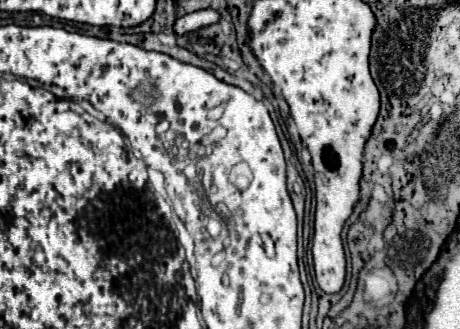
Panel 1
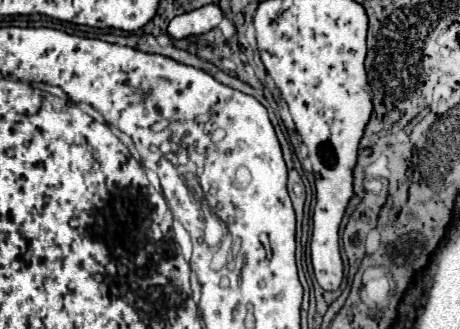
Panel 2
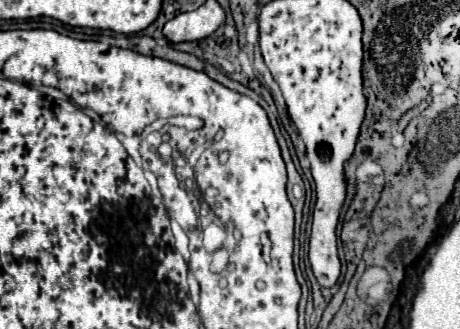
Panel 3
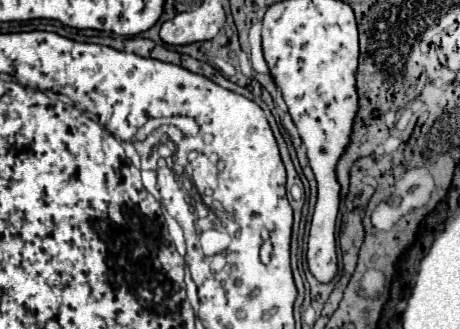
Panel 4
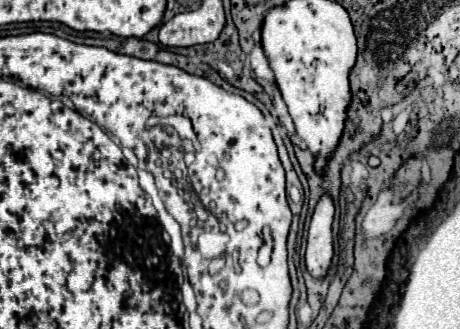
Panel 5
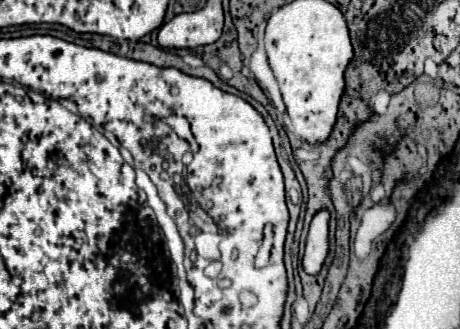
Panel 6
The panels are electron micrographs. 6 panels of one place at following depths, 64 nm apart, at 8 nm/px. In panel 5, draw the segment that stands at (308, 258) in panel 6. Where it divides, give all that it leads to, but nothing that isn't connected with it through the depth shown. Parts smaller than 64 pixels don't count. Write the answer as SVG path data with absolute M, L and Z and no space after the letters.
M322 194L320 202L310 220L308 230L308 246L306 246L306 268L314 278L326 278L332 258L334 258L334 236L332 236L332 220L334 220L334 200L330 194Z

